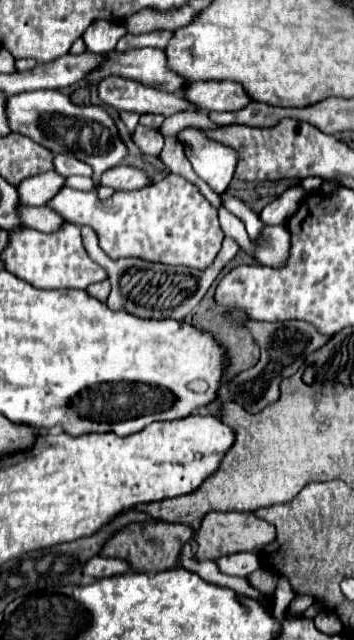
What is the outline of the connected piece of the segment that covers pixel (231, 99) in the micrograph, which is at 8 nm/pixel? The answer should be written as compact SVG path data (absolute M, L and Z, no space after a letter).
M190 83L186 87L186 97L190 103L200 107L202 111L238 111L246 107L252 99L246 95L240 83Z

